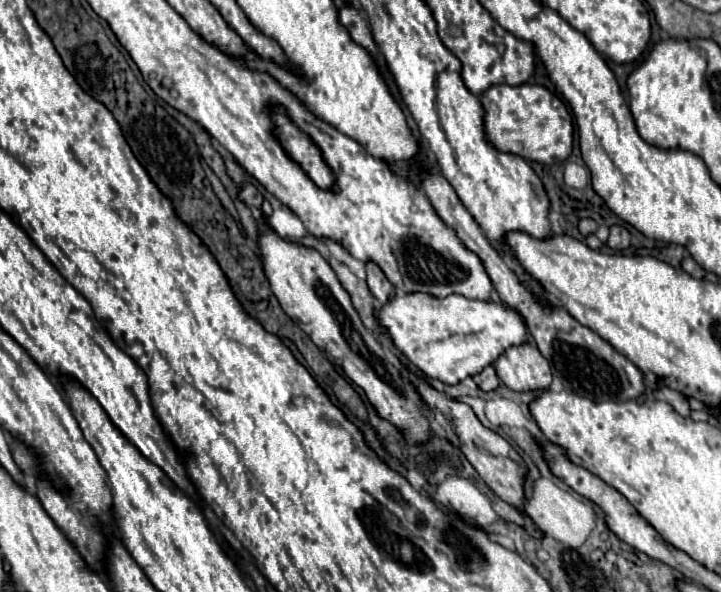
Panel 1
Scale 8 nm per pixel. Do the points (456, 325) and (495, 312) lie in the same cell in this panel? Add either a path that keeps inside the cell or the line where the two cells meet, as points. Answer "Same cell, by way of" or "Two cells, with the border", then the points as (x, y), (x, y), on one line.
Same cell, by way of (454, 322)

